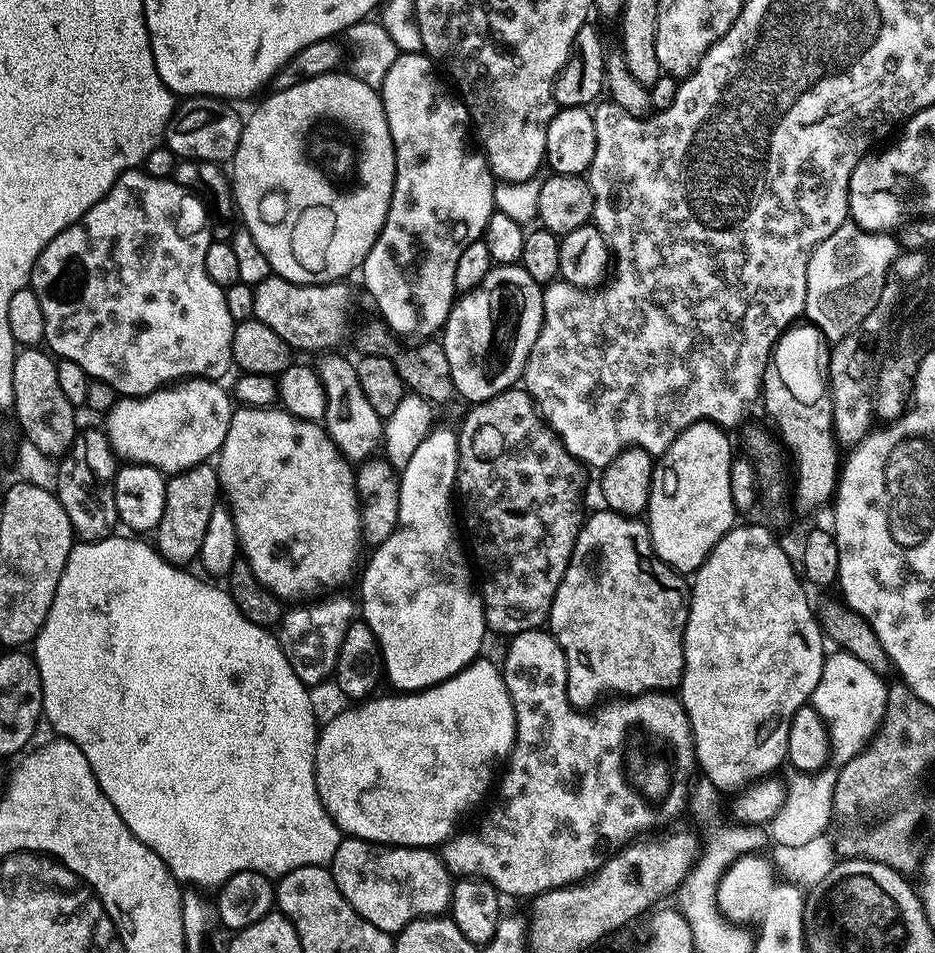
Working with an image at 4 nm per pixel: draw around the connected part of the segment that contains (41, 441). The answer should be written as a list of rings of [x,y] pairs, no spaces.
[[[21,347],[14,362],[14,419],[19,425],[23,439],[33,443],[42,454],[51,458],[67,456],[78,435],[76,412],[77,405],[72,404],[70,398],[62,394],[62,386],[58,386],[56,360],[43,347]]]

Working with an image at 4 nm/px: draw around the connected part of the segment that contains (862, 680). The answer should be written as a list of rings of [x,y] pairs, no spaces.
[[[843,650],[825,655],[822,678],[811,698],[828,733],[830,760],[833,765],[849,764],[858,753],[863,752],[872,742],[872,737],[880,728],[886,710],[888,684],[885,677],[879,676],[861,659]]]

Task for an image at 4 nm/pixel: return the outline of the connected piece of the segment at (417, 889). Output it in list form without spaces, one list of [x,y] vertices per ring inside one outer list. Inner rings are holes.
[[[344,838],[334,850],[330,871],[342,898],[354,911],[370,926],[389,934],[400,932],[411,920],[439,916],[452,903],[453,877],[443,859],[430,848],[398,848]]]

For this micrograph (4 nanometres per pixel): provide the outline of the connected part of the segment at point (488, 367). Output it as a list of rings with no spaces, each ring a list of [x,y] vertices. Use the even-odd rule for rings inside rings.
[[[502,264],[494,266],[486,274],[486,278],[482,278],[482,282],[474,290],[463,293],[453,303],[448,320],[442,329],[442,343],[446,350],[446,362],[450,362],[450,378],[452,379],[452,387],[457,397],[468,400],[467,402],[479,402],[481,400],[489,400],[494,398],[499,392],[505,392],[506,389],[513,387],[523,377],[524,367],[530,358],[530,350],[534,350],[534,342],[538,342],[538,334],[542,330],[542,322],[544,321],[544,288],[534,278],[530,278],[530,274],[520,264]]]

